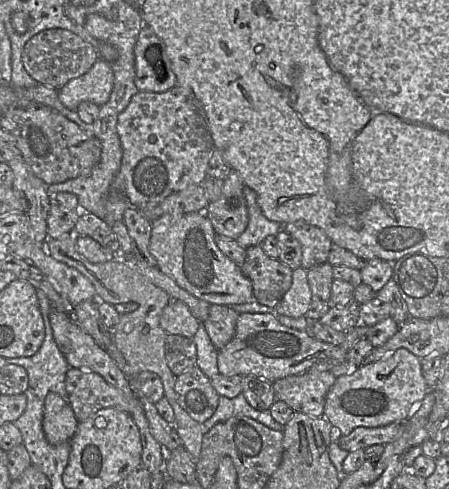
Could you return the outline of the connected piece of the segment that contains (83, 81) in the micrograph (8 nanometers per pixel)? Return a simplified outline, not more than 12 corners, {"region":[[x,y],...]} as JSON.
{"region":[[98,59],[88,72],[58,89],[70,110],[81,102],[102,106],[114,75]]}

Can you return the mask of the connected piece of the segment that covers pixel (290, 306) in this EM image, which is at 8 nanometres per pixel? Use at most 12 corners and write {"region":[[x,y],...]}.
{"region":[[293,270],[291,287],[274,311],[303,317],[312,294],[307,271]]}

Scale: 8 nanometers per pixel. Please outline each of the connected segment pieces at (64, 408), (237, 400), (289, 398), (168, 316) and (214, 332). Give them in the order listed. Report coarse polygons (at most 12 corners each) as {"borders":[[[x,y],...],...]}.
{"borders":[[[46,395],[42,427],[49,443],[70,441],[78,423],[68,401]],[[244,395],[219,396],[217,409],[202,423],[205,434],[215,424],[236,416],[251,418],[275,431],[283,426],[269,410],[249,405]],[[329,371],[272,382],[276,400],[323,417]],[[170,298],[161,313],[167,334],[193,338],[200,321],[184,302]],[[210,305],[202,322],[216,350],[235,335],[239,314]]]}

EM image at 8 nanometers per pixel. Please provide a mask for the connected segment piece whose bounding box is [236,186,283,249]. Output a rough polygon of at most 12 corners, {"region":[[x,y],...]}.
{"region":[[253,189],[243,194],[249,220],[236,241],[247,249],[276,236],[283,225],[265,217]]}

